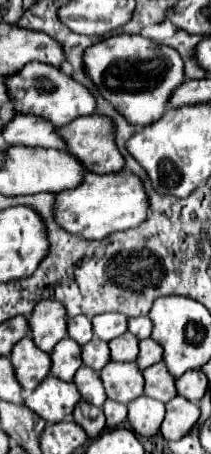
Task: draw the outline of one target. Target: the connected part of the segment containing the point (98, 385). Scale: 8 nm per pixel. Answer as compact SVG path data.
M82 366L74 376L74 384L76 384L82 400L86 400L98 408L104 404L106 392L102 390L102 380L100 380L100 374L96 370Z

